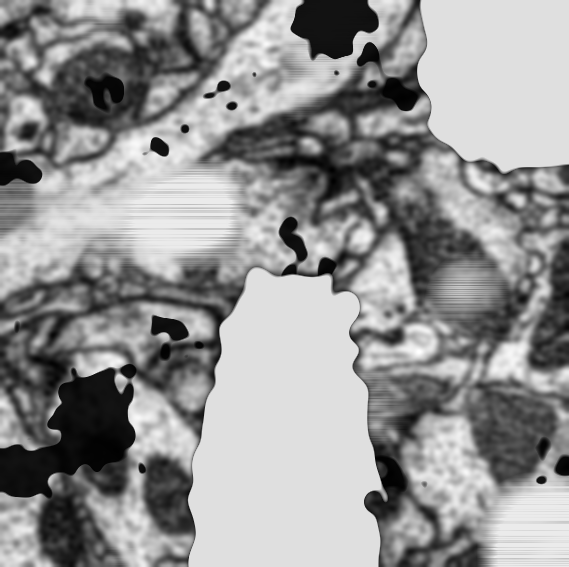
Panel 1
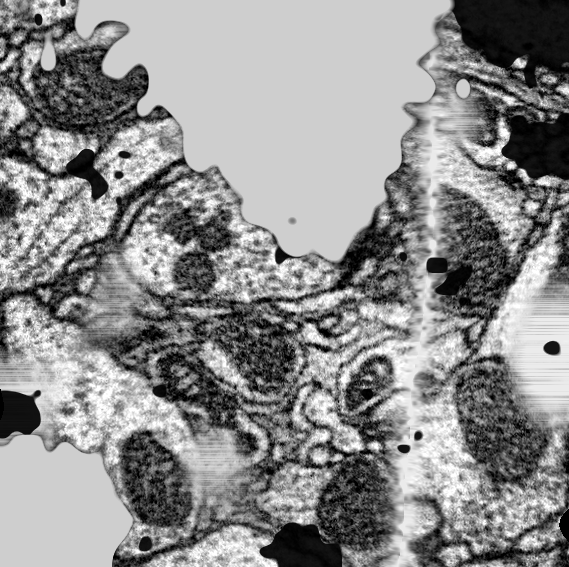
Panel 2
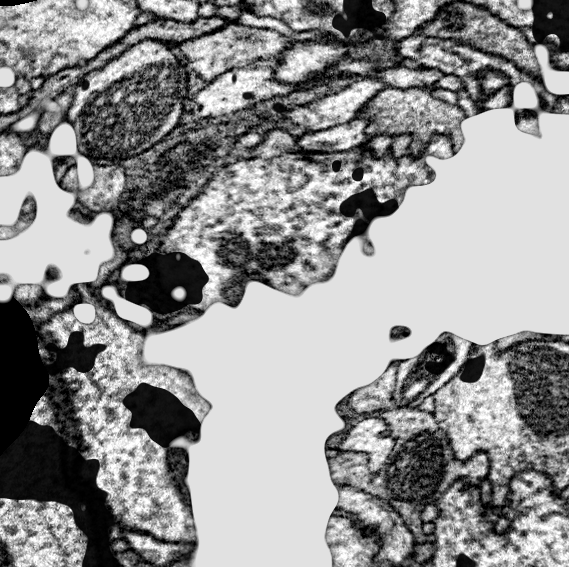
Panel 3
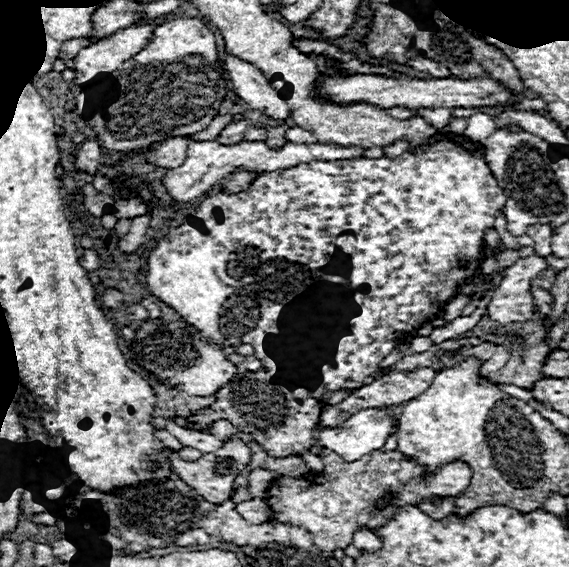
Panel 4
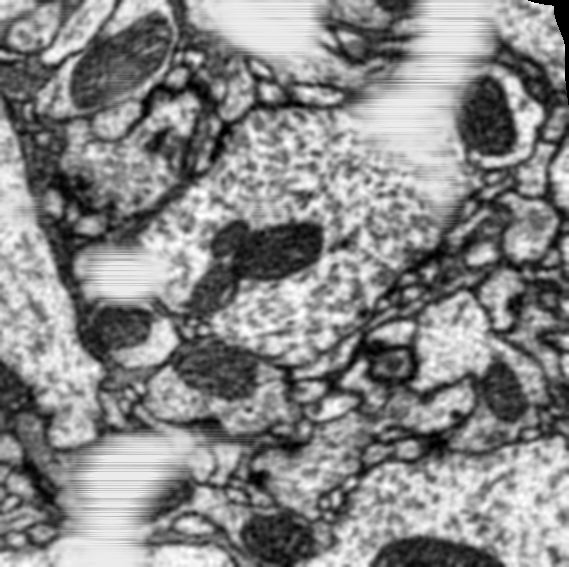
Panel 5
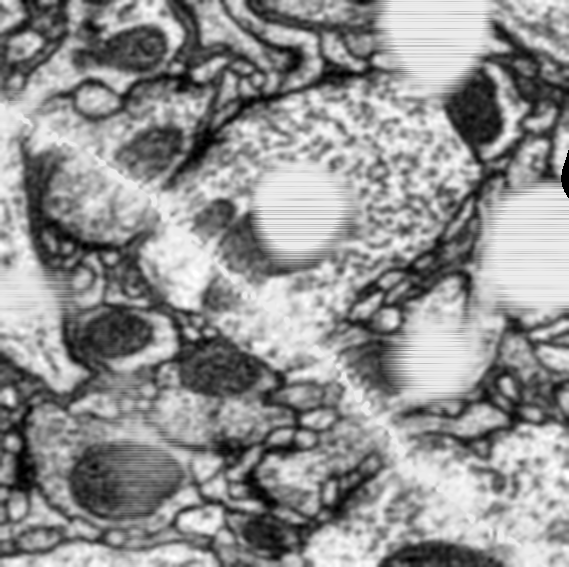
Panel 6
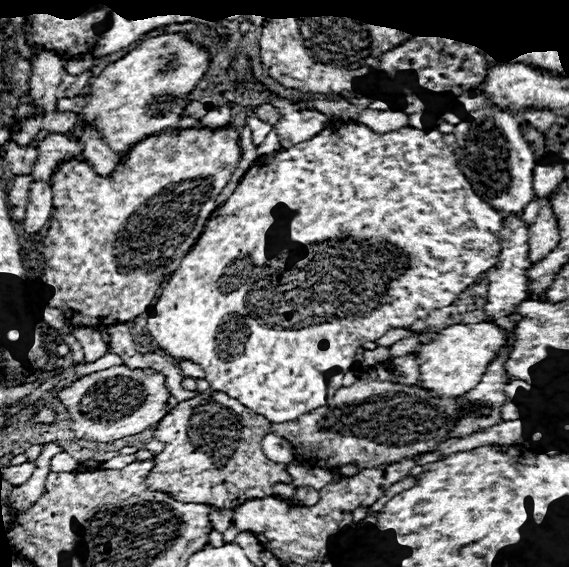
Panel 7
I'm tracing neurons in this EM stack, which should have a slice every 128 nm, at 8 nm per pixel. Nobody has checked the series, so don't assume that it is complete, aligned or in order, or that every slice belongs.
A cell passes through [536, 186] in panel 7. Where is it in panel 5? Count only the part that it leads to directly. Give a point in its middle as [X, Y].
[555, 130]

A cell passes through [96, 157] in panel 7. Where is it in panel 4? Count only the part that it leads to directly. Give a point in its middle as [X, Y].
[171, 154]

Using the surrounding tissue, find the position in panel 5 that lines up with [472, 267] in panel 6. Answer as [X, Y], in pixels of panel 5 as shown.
[485, 269]

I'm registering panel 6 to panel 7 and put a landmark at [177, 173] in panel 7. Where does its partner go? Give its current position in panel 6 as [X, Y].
[162, 106]

